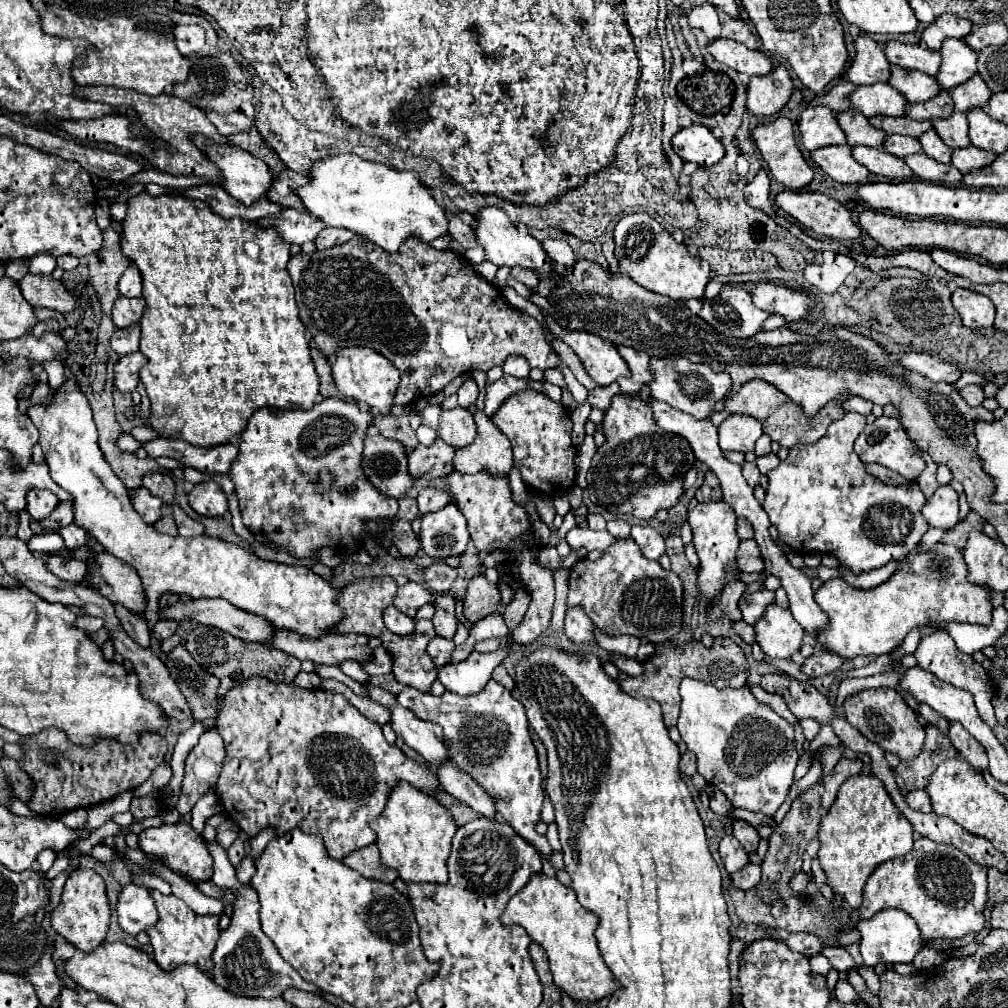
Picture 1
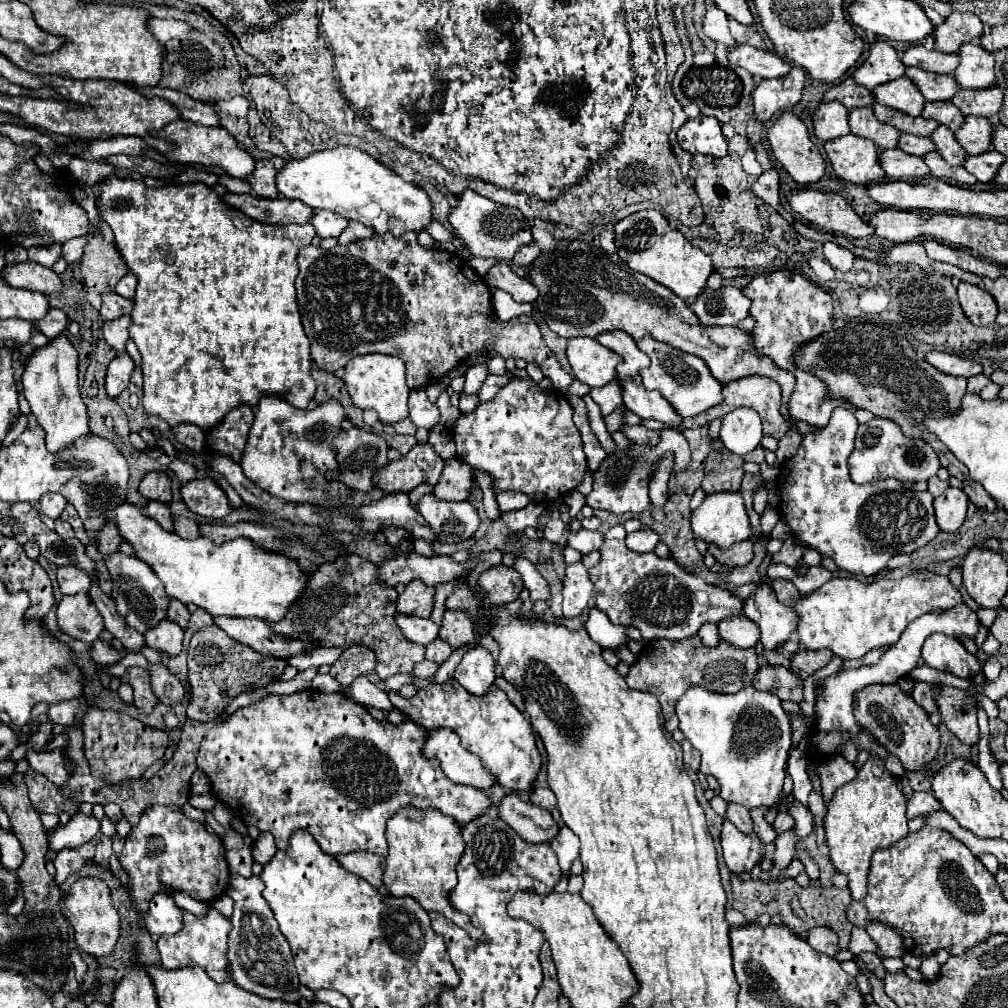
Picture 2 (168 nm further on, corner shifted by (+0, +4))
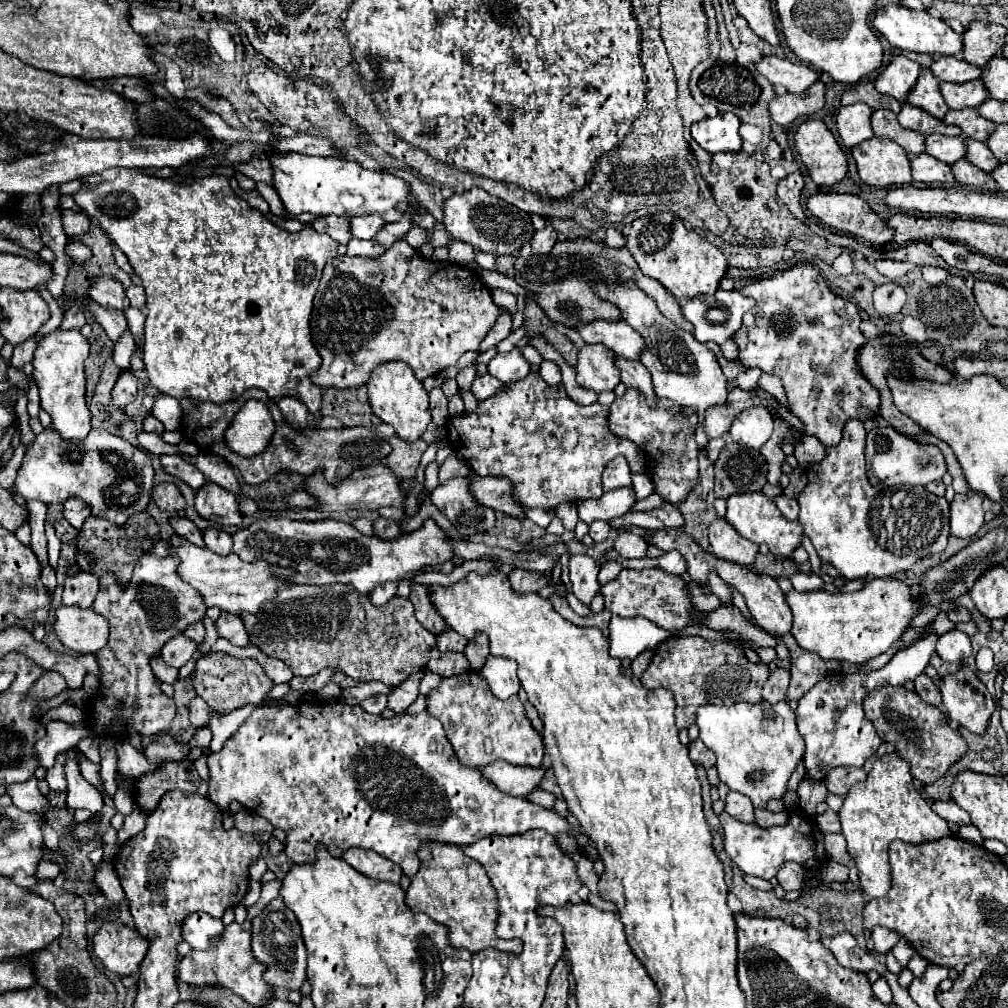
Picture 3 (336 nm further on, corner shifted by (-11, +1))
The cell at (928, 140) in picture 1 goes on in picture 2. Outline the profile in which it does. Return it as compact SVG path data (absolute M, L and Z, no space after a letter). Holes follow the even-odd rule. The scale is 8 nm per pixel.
M940 125L932 135L930 139L936 143L936 151L942 155L942 159L948 163L948 165L962 165L964 163L964 157L966 153L962 151L962 147L956 143L952 131L944 125Z

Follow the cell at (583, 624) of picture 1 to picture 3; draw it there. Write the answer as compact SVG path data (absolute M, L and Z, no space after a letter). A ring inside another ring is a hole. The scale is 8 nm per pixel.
M571 554L569 558L569 578L573 584L573 594L585 604L589 606L591 598L599 592L599 582L597 582L597 574L599 574L599 564L583 554Z

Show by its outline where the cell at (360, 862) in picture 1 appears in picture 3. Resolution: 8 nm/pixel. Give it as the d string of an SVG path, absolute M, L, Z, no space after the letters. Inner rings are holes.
M349 848L343 852L343 860L347 860L361 874L375 878L375 880L387 880L387 882L399 884L399 880L403 876L403 872L399 870L399 866L395 862L375 854L373 850Z

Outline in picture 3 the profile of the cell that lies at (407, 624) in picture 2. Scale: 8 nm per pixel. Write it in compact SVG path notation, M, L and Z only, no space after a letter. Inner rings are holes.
M447 630L447 634L443 634L443 638L437 638L437 646L441 652L447 652L447 650L453 650L453 652L463 652L465 646L467 646L467 638L453 632L453 630Z

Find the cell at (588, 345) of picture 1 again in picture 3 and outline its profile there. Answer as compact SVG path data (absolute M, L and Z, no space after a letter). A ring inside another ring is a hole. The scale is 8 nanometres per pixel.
M585 344L583 350L579 350L579 362L577 362L579 386L593 392L615 390L615 386L619 384L619 370L615 370L613 362L615 354L605 346Z

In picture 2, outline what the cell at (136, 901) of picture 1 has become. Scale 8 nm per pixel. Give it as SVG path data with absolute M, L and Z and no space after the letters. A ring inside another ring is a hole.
M156 893L148 905L146 915L142 915L142 923L150 935L172 935L172 933L180 931L180 927L182 927L180 907L166 893Z

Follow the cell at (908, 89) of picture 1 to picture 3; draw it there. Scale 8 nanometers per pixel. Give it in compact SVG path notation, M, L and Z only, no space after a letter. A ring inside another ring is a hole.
M981 78L965 82L965 84L951 84L951 82L941 82L941 94L947 102L949 108L953 110L963 110L963 108L979 108L987 98L987 88Z

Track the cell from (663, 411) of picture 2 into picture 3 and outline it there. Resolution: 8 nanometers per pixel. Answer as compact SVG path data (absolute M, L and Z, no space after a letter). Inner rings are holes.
M623 356L615 358L615 366L621 372L621 382L627 388L637 388L647 396L649 404L655 404L657 396L653 392L653 384L651 384L651 376L647 374L647 368L639 362L639 360L627 360Z

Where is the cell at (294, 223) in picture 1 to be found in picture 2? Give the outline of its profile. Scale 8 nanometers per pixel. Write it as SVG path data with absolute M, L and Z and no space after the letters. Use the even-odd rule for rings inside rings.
M314 209L312 217L310 217L310 225L316 229L316 235L320 239L324 239L324 237L338 237L340 231L344 231L344 227L348 225L348 221L340 219L340 215L336 215L332 211Z

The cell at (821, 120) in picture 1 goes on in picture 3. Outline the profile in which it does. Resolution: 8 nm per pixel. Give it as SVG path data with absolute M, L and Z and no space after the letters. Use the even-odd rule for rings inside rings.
M853 104L853 106L841 108L837 116L837 128L847 148L853 148L875 136L871 128L871 114L873 114L873 108L867 104Z

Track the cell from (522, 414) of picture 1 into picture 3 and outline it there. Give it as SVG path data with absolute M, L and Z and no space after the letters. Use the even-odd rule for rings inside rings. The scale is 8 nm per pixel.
M531 372L527 378L523 380L517 380L517 382L509 382L509 384L503 384L503 388L499 390L499 394L493 394L491 398L483 400L477 404L477 408L469 414L459 414L459 416L453 416L447 420L447 432L449 432L449 442L453 446L455 452L459 452L469 464L471 468L479 474L479 476L507 476L513 480L513 488L515 488L515 498L519 502L523 502L525 508L545 508L545 510L553 510L555 506L559 506L561 502L577 502L577 500L587 500L587 498L599 498L601 496L601 472L603 468L617 456L625 456L629 466L631 466L631 472L643 472L645 468L645 456L643 456L643 462L641 462L641 452L639 448L633 444L633 442L627 442L627 440L619 440L611 430L609 430L609 406L601 406L599 402L591 404L591 406L579 406L579 404L573 404L571 398L567 398L565 390L563 390L563 384L557 384L557 386L549 386L541 374L537 372Z

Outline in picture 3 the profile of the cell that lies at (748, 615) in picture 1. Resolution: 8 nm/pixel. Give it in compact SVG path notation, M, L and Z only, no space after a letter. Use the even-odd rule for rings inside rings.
M623 568L621 574L601 588L601 596L605 600L605 608L611 610L615 616L623 618L647 618L657 626L665 628L667 632L677 632L687 624L695 624L691 612L697 612L689 600L689 592L685 582L679 576L671 576L661 568L651 570L627 570Z

